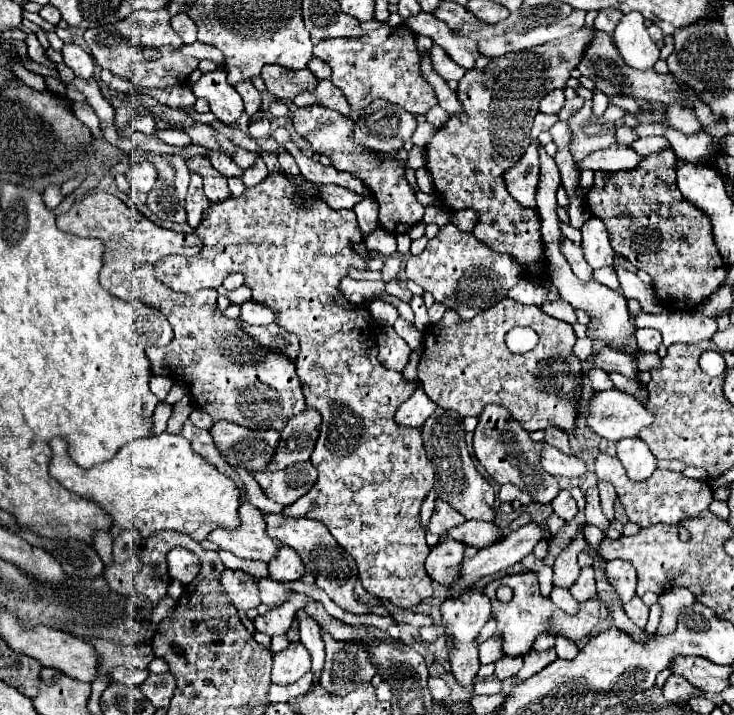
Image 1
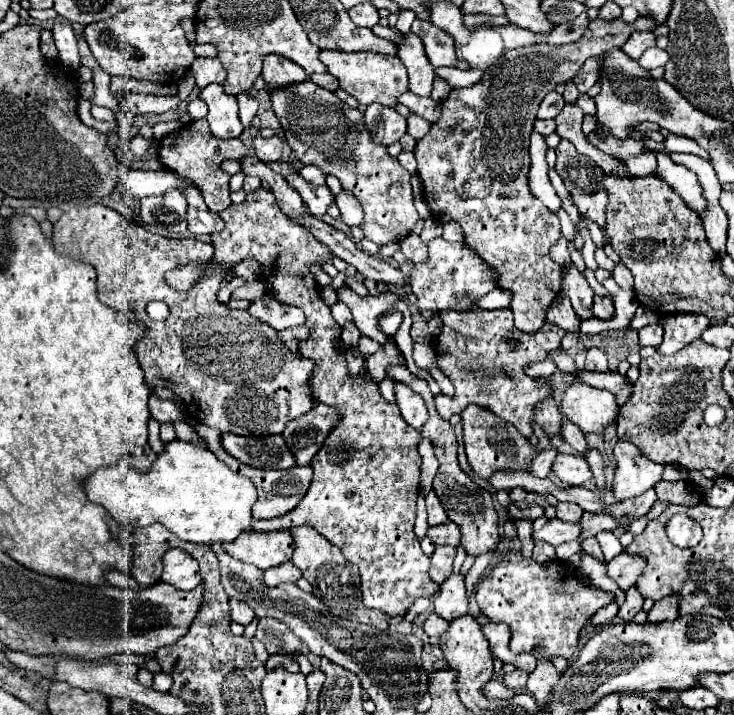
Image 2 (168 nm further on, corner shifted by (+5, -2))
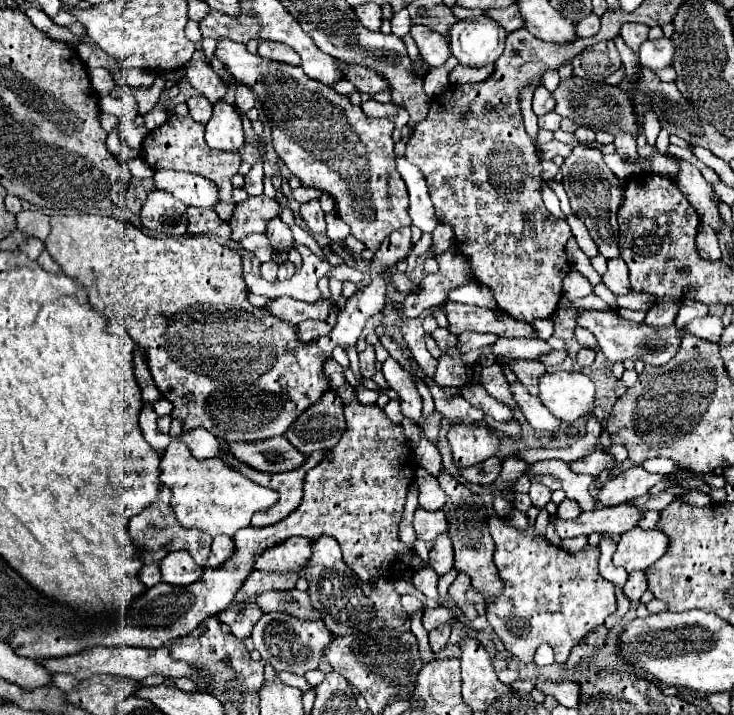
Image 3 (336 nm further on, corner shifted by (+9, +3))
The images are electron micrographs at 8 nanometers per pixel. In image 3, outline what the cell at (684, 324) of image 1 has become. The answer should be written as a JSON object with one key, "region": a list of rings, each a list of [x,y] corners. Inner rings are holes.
{"region":[[[688,300],[688,302],[682,302],[678,314],[676,314],[676,320],[674,320],[674,326],[684,332],[686,330],[686,324],[694,318],[702,318],[708,314],[708,306],[704,306],[702,302],[696,302],[696,300]]]}

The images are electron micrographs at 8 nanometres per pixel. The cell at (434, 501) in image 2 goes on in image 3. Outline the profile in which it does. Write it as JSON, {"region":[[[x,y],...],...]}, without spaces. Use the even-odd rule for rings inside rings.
{"region":[[[418,468],[416,482],[418,482],[418,490],[420,490],[420,506],[428,512],[442,510],[442,506],[446,502],[446,494],[438,486],[438,480],[430,472],[426,472],[424,468]]]}

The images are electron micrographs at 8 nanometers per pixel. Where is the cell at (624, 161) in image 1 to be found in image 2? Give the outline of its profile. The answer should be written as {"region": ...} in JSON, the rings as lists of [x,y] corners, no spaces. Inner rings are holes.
{"region":[[[642,153],[632,159],[624,159],[624,165],[632,173],[632,177],[646,177],[656,173],[656,157],[654,153]]]}

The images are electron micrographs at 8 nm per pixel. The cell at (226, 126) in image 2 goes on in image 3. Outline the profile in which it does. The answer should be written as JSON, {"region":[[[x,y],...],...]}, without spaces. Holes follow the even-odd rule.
{"region":[[[226,100],[214,104],[214,114],[206,124],[206,144],[216,150],[240,150],[244,144],[242,120]]]}

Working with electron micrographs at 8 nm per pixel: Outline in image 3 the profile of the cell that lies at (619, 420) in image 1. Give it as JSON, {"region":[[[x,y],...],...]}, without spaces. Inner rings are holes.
{"region":[[[546,372],[540,376],[540,400],[556,418],[572,424],[596,406],[596,388],[582,372]]]}

